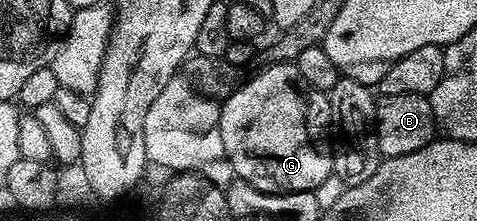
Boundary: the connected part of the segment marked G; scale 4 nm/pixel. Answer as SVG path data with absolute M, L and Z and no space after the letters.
M294 63L265 65L262 70L254 73L249 80L243 82L231 92L219 105L219 126L221 127L221 140L225 143L225 155L229 163L233 163L233 171L236 178L249 183L262 193L310 193L318 190L318 185L323 185L333 173L333 141L329 136L331 129L331 103L328 94L317 91L317 87L309 87L305 83L301 71L297 71Z

